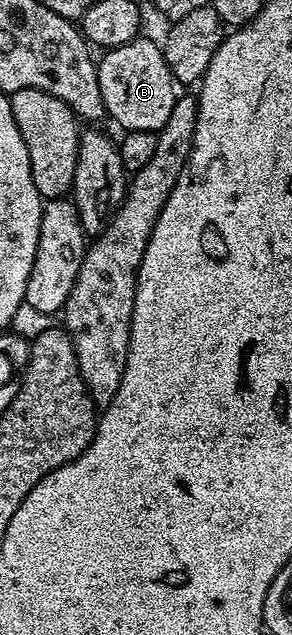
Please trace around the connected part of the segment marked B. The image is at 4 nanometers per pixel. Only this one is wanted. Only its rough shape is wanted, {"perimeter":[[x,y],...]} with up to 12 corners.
{"perimeter":[[141,36],[97,63],[107,115],[123,131],[160,131],[176,79]]}

